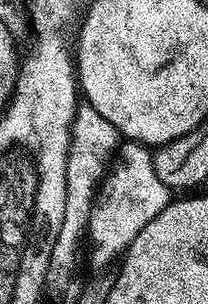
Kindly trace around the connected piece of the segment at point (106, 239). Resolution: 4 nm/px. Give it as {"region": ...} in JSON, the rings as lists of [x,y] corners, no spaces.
{"region":[[[128,140],[120,143],[115,161],[110,165],[101,180],[96,198],[93,199],[93,211],[89,217],[88,241],[93,242],[93,258],[97,262],[107,262],[111,258],[124,255],[129,245],[139,236],[139,232],[171,201],[169,187],[155,176],[153,156],[150,147]]]}

